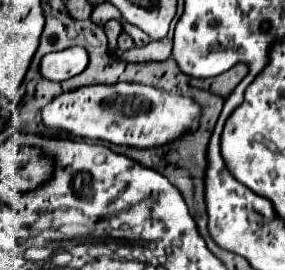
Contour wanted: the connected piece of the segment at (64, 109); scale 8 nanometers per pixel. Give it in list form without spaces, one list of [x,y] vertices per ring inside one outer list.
[[[92,84],[70,92],[62,92],[52,98],[42,110],[40,118],[46,128],[66,130],[74,136],[104,140],[112,144],[150,148],[172,142],[182,132],[186,132],[198,118],[200,106],[178,94],[164,94],[152,86],[144,84]]]

